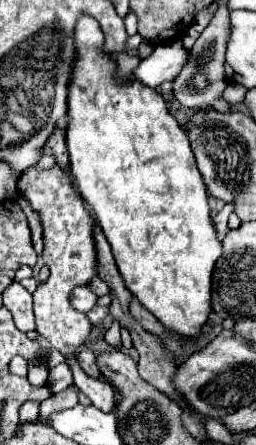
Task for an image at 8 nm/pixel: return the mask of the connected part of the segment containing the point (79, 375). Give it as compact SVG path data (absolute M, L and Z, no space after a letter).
M54 164L48 170L32 166L22 172L18 180L18 194L26 198L32 208L40 214L42 228L44 228L44 264L50 268L50 278L40 284L34 292L34 316L36 316L36 332L40 332L52 348L56 348L66 362L70 364L74 384L86 394L92 404L104 412L116 412L118 406L118 392L106 380L90 378L78 364L78 348L88 340L92 322L84 312L78 312L70 304L70 294L76 286L88 286L92 278L98 276L98 250L94 240L96 220L86 208L82 196L76 192L68 170Z

